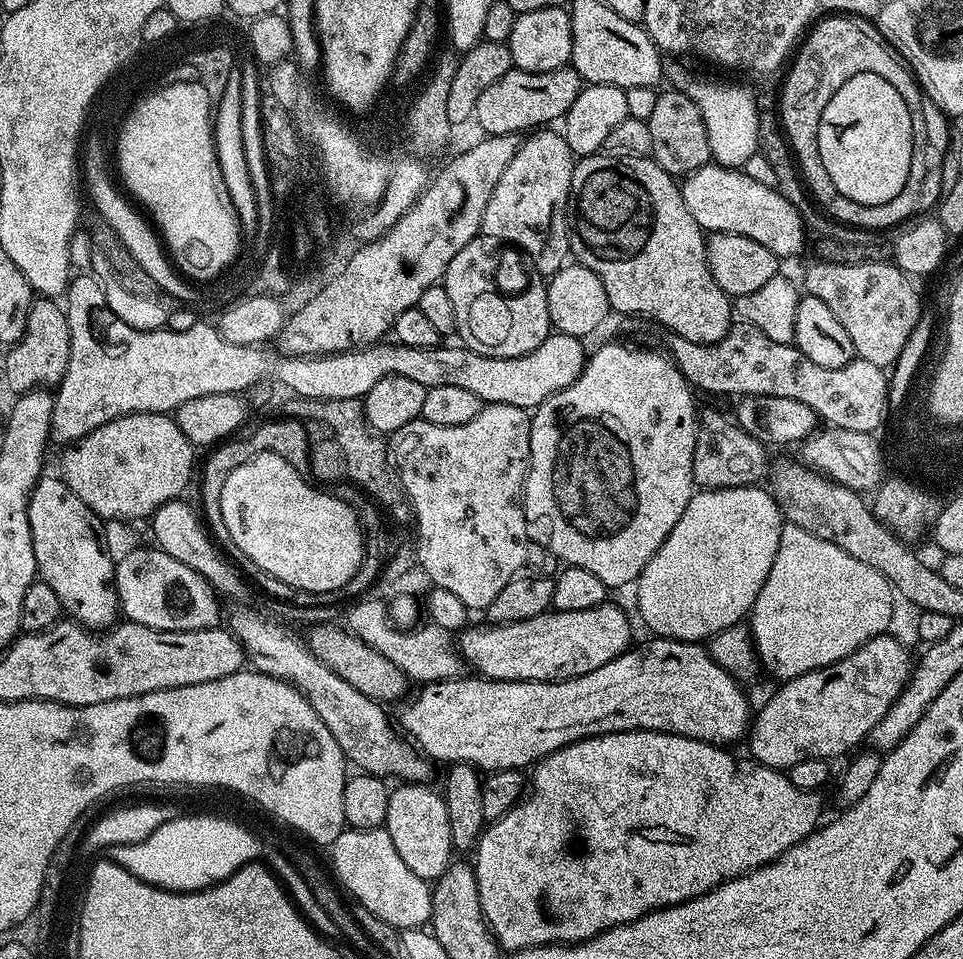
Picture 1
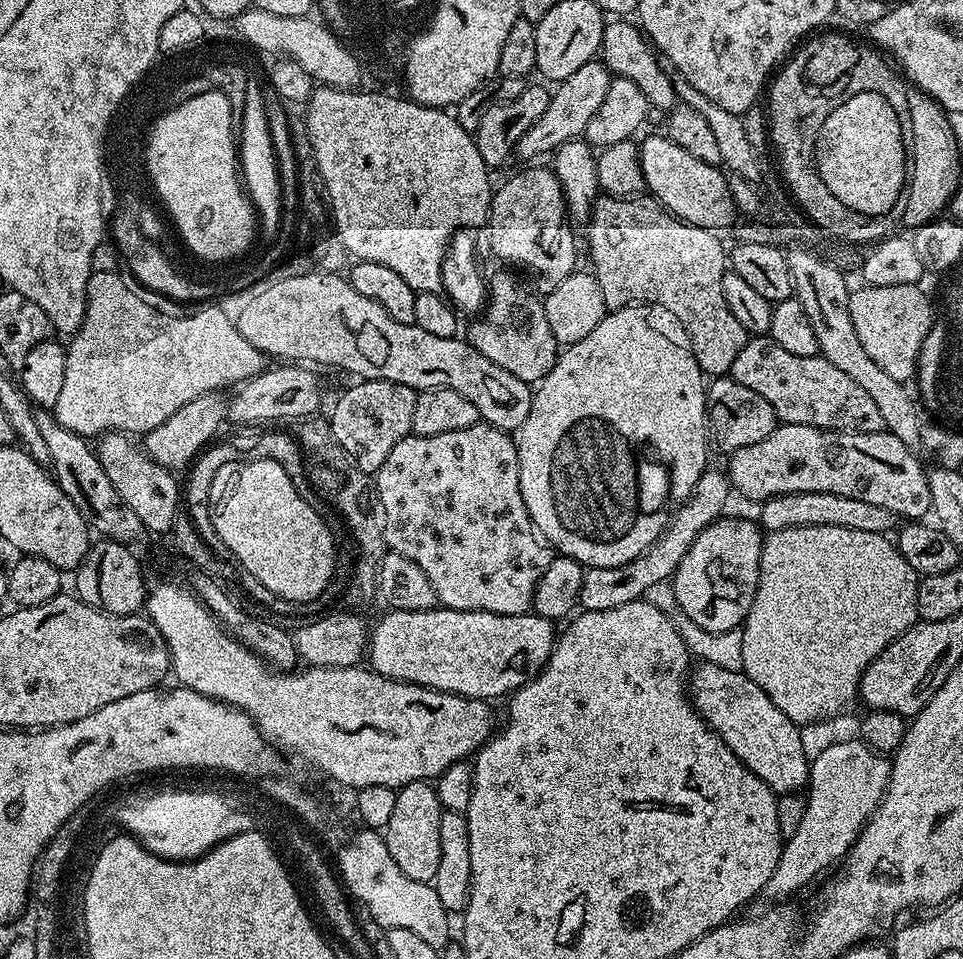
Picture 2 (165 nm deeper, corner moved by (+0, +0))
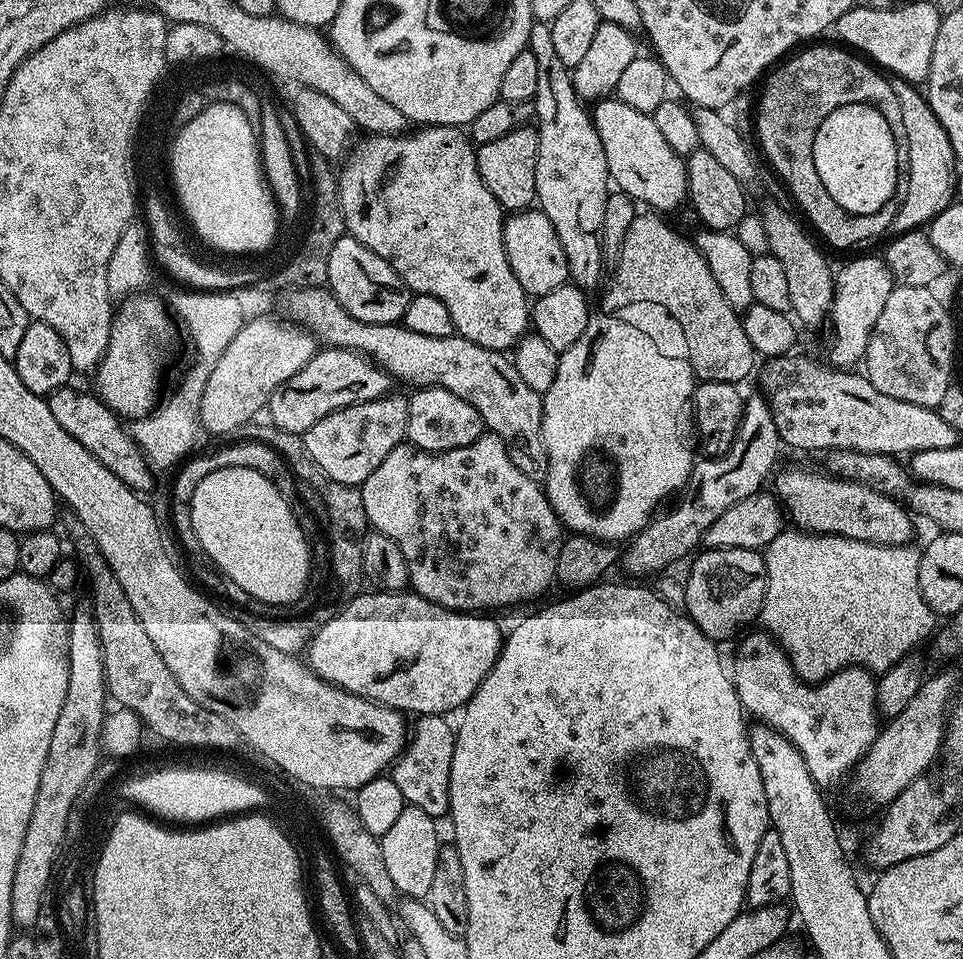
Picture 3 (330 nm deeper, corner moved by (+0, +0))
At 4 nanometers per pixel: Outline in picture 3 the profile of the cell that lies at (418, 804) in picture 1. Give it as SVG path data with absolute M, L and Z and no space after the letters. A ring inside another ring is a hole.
M405 806L402 814L398 814L394 826L390 826L390 830L379 837L387 873L401 897L413 900L424 900L427 897L434 878L434 866L438 866L438 854L442 847L436 824L437 821L426 814L426 810Z

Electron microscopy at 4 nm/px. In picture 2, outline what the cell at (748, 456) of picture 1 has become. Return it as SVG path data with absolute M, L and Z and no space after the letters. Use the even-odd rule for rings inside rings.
M781 423L762 442L754 446L742 446L727 457L726 475L729 485L736 488L748 500L763 502L771 496L817 492L818 494L842 494L842 498L858 498L873 506L886 506L897 517L920 522L932 511L930 486L925 465L916 461L917 453L908 448L894 433L882 432L833 432L831 428L815 428L801 424Z

